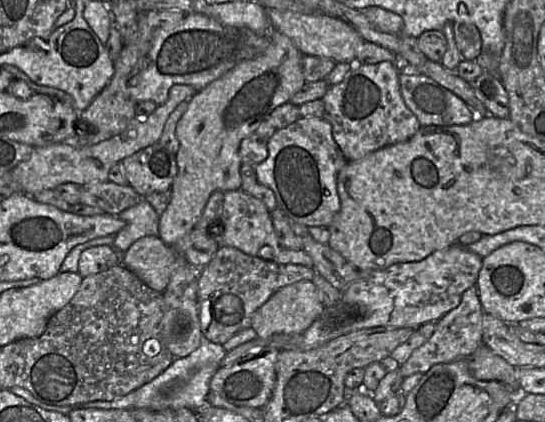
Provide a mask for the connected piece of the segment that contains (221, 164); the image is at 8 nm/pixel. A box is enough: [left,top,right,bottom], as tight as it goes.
[159,29,305,249]

